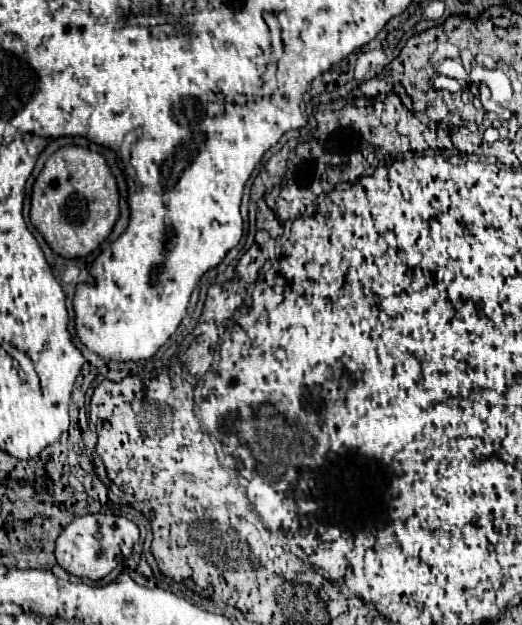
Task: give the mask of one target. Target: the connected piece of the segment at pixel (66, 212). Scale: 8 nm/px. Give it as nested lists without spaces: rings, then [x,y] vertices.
[[[79,145],[57,149],[35,179],[31,195],[31,221],[51,249],[67,259],[85,257],[109,237],[117,219],[119,191],[105,157]]]

